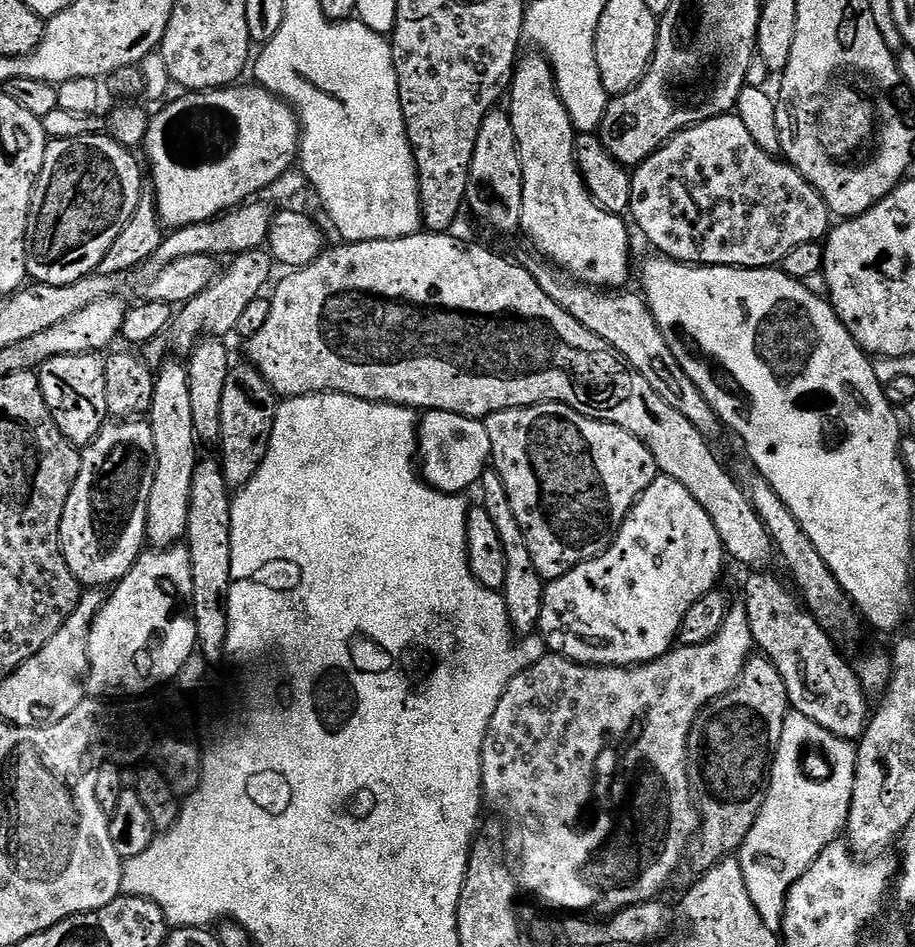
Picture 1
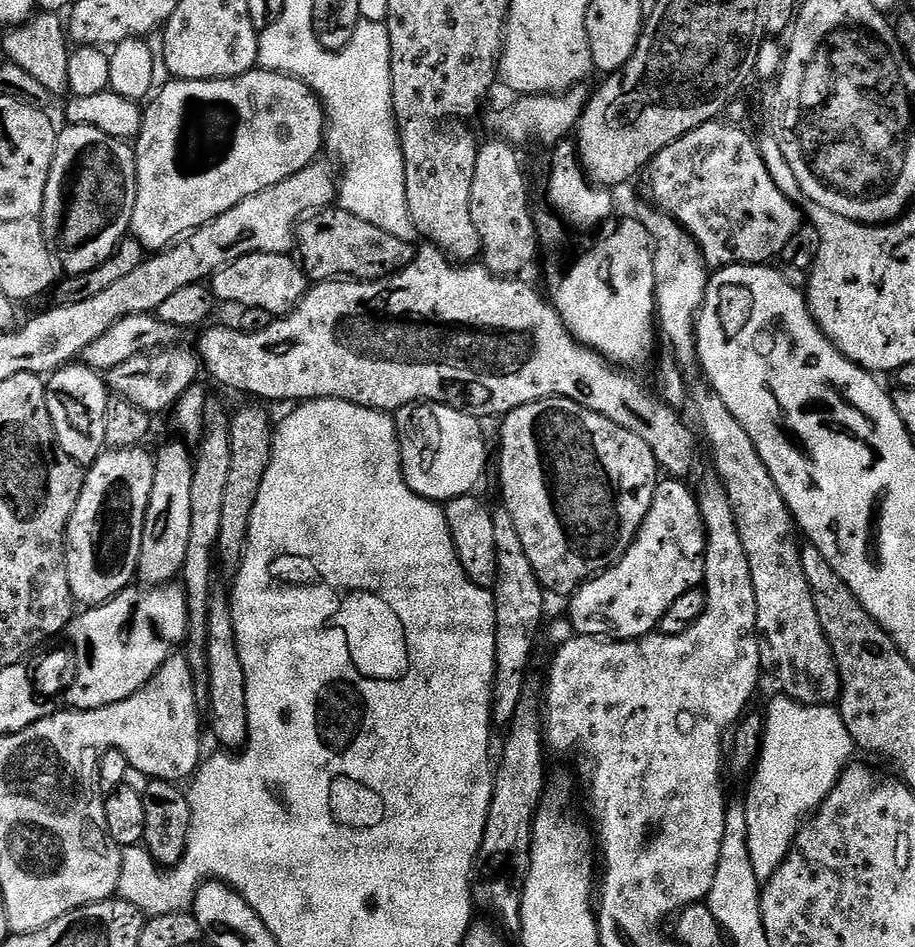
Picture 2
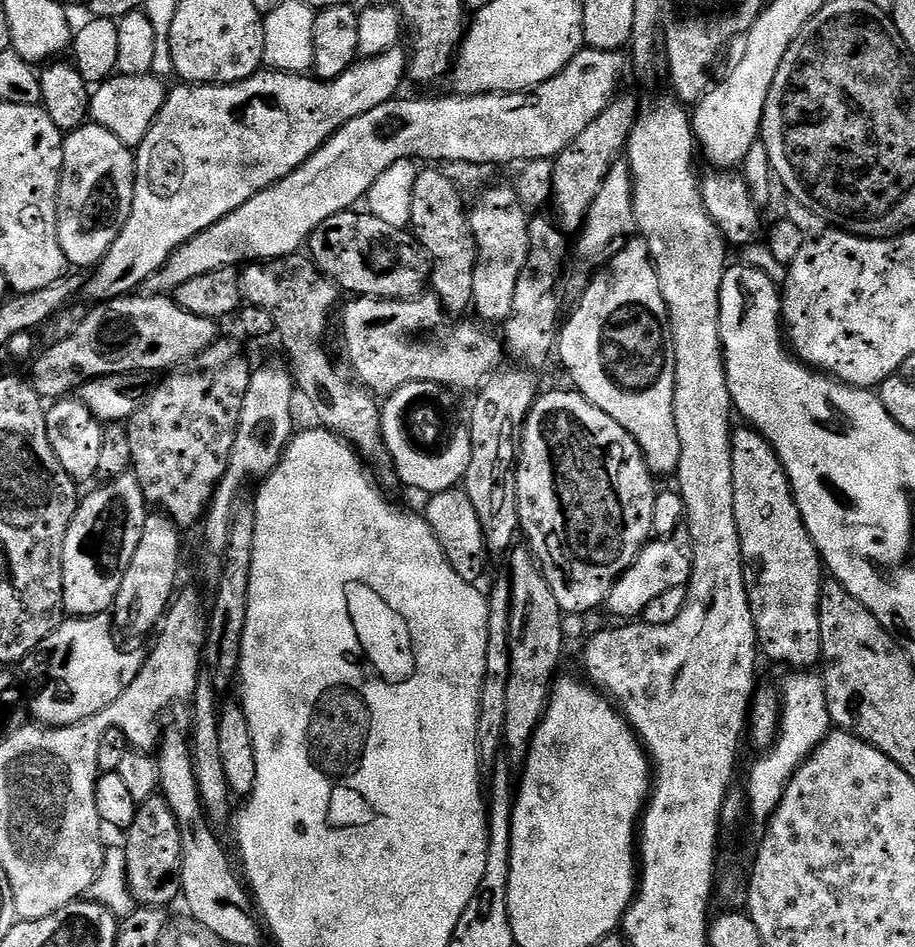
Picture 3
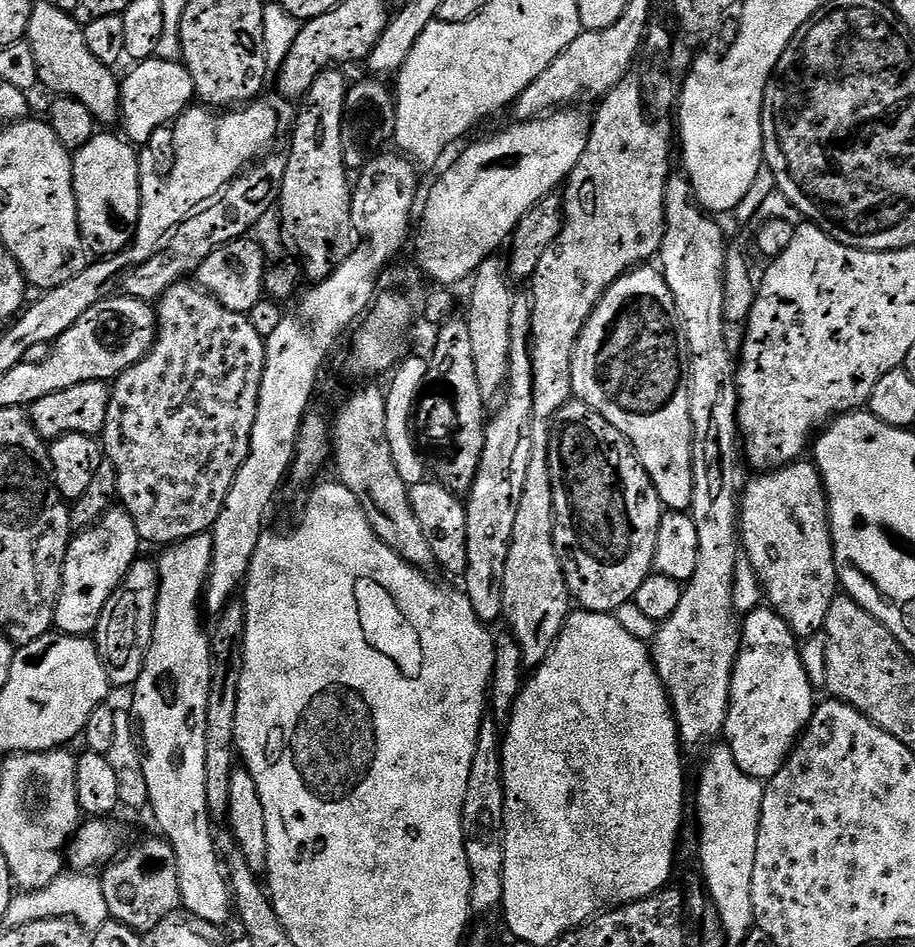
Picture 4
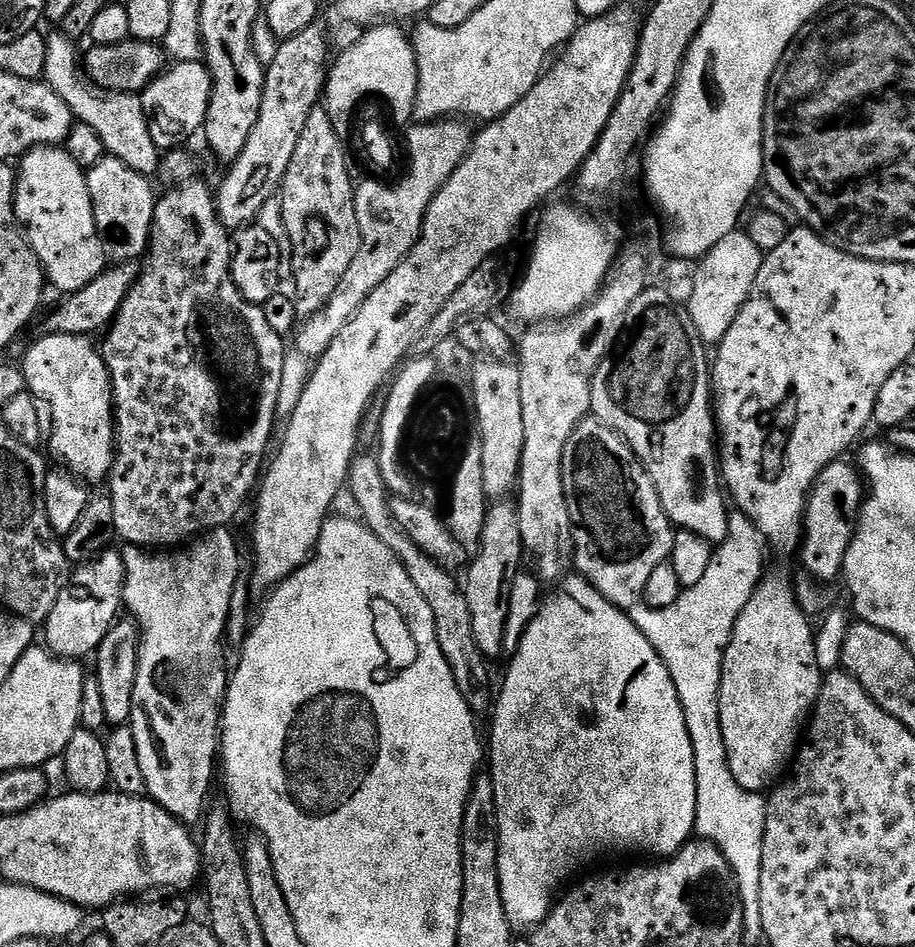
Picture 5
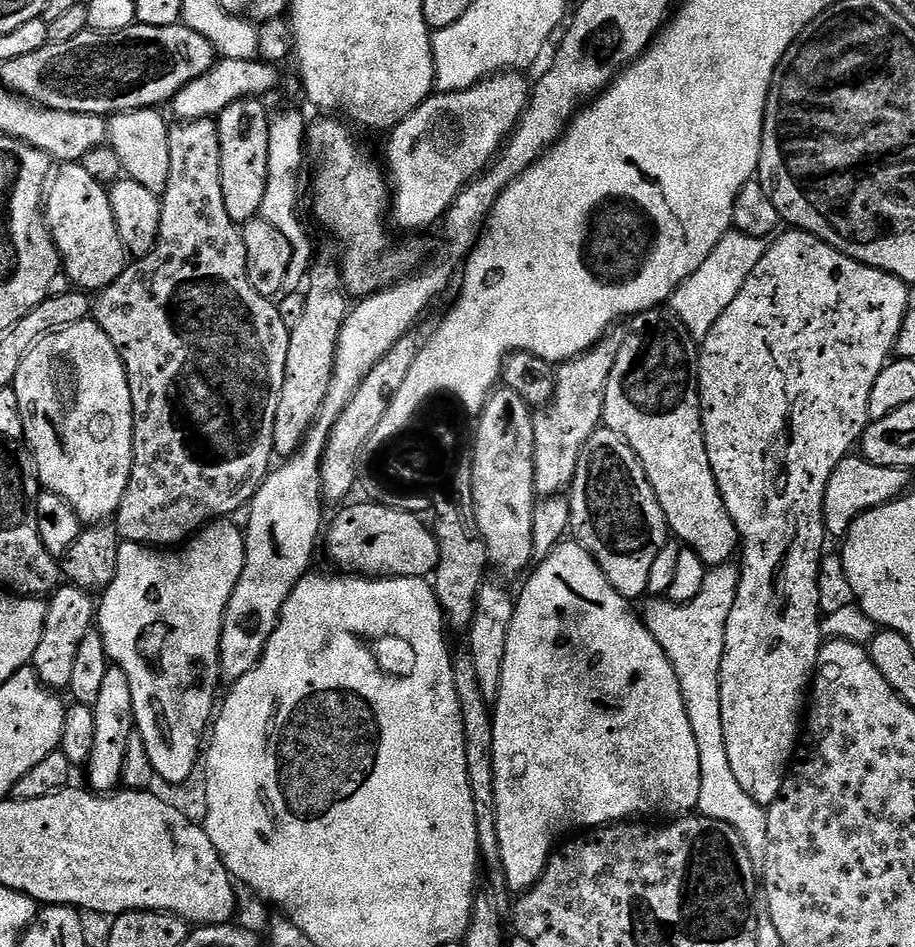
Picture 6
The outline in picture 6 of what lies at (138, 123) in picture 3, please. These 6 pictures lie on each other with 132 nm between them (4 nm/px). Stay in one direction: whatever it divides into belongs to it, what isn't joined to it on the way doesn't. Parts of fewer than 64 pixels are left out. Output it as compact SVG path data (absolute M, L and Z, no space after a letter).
M257 58L255 60L225 60L221 59L216 67L212 69L208 75L203 76L194 84L189 84L187 88L183 88L179 94L170 101L170 109L180 122L189 120L211 120L219 117L222 110L226 110L226 106L230 106L239 100L249 98L264 98L267 97L267 92L272 92L280 84L281 69L274 64L266 64L263 60Z

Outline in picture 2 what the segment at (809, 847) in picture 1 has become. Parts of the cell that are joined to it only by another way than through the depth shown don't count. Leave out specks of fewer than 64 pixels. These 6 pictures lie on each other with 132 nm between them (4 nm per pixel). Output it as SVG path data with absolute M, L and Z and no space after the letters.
M777 694L768 704L768 712L763 713L764 718L764 737L760 743L760 757L756 759L756 766L751 773L750 779L747 781L748 794L743 797L746 808L747 841L749 842L749 852L751 865L754 866L754 873L757 878L763 882L769 880L778 870L778 866L782 866L782 862L788 859L788 851L792 849L792 844L796 841L796 835L799 834L801 828L804 827L809 816L819 808L821 802L829 796L834 786L838 782L838 778L844 773L850 761L853 759L854 745L850 738L850 730L846 730L846 722L842 722L839 711L835 707L826 704L803 704L797 700L792 700L786 695Z

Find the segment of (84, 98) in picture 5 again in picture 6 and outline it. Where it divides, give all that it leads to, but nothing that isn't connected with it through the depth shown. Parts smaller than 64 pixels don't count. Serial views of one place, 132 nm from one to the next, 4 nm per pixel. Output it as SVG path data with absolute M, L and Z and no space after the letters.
M143 108L133 112L117 112L108 120L110 146L122 162L124 176L157 194L163 194L168 189L172 166L168 137L170 124L160 114L155 108Z

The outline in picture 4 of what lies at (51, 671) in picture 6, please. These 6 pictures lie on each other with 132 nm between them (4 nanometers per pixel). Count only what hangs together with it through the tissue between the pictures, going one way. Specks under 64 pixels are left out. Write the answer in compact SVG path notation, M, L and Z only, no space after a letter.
M113 506L91 527L73 535L66 550L64 585L56 607L55 627L66 636L95 633L106 602L120 588L132 563L141 555L142 541L134 518L123 507Z

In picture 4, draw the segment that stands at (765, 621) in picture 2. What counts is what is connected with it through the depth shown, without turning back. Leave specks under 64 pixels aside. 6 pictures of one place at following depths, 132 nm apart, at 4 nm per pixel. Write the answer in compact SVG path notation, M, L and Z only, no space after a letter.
M801 458L793 463L785 464L782 468L768 470L763 474L756 474L756 477L745 488L743 485L742 499L739 501L738 506L738 530L742 535L742 552L743 555L744 552L748 555L745 556L746 563L760 577L760 587L772 611L777 612L788 623L790 630L797 638L821 635L826 622L826 614L830 614L830 606L838 598L838 577L836 574L836 548L832 545L832 523L828 520L828 495L824 493L824 479L821 478L815 463L811 459Z

